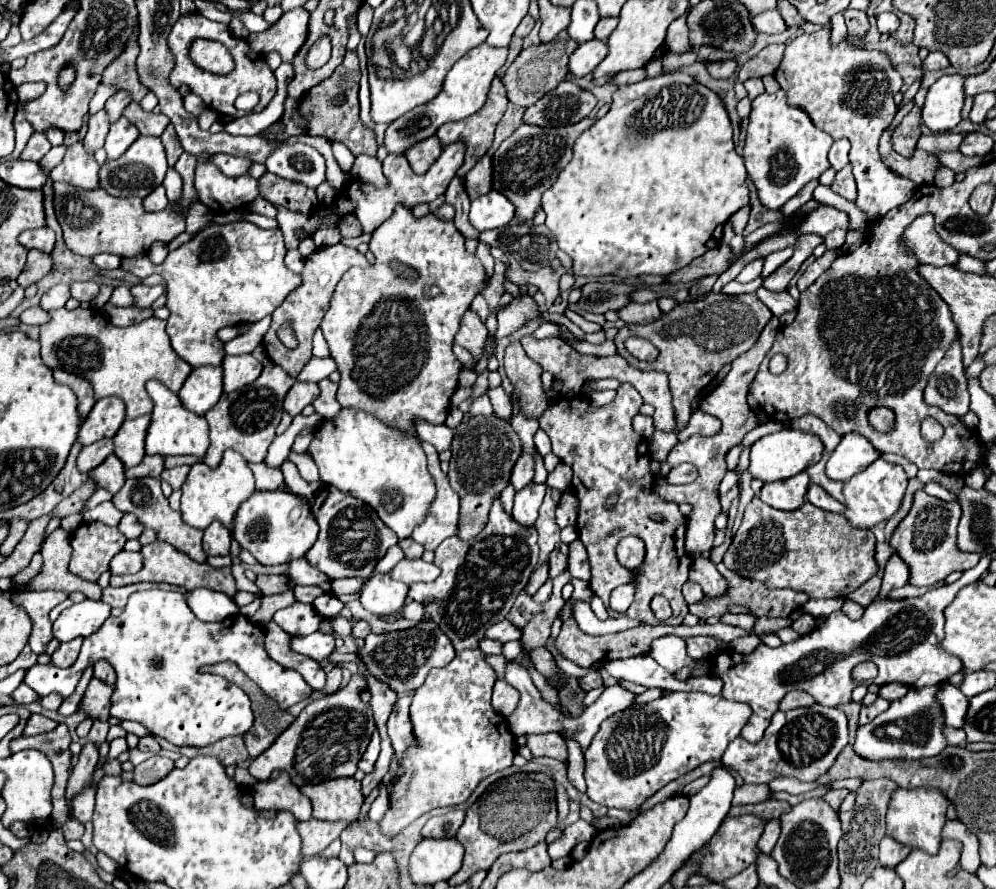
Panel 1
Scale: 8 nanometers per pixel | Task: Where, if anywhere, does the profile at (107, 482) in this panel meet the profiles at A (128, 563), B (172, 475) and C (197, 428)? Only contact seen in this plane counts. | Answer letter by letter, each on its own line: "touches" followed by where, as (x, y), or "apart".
A: apart
B: apart
C: apart

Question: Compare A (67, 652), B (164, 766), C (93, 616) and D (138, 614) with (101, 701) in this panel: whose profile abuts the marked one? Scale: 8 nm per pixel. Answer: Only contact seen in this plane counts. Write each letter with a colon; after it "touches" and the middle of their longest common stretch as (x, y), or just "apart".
A: apart
B: apart
C: apart
D: touches (110, 701)

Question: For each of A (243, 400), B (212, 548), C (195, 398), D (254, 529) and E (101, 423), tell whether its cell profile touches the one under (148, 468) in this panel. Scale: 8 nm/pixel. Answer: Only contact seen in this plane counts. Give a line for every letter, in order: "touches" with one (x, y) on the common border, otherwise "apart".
A: apart
B: apart
C: apart
D: apart
E: apart

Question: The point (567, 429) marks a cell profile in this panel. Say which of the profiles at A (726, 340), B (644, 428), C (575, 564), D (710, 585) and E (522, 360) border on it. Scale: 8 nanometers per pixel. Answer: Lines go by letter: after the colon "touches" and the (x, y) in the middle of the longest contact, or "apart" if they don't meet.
A: touches (647, 449)
B: touches (635, 430)
C: touches (587, 556)
D: touches (690, 568)
E: touches (544, 410)

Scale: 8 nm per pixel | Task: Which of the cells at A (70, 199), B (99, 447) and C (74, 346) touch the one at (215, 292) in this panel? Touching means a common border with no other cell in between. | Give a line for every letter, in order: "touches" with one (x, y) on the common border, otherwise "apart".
A: touches (134, 256)
B: apart
C: touches (173, 347)

